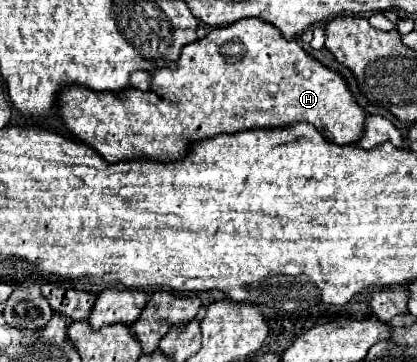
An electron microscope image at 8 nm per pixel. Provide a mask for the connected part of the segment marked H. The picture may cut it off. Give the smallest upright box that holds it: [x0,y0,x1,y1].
[59,19,367,163]

